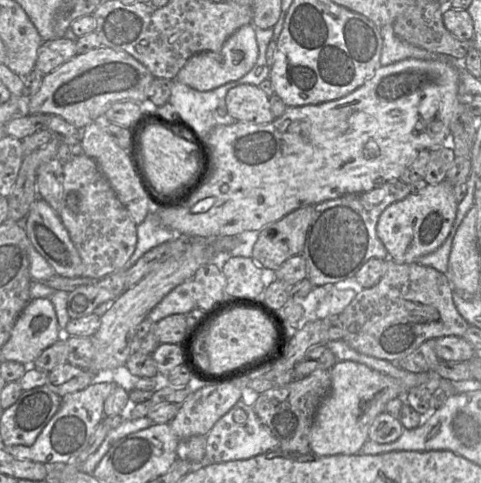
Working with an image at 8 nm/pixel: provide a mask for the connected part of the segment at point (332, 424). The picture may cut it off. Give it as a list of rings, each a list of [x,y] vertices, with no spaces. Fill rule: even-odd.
[[[337,361],[331,368],[330,391],[320,402],[310,430],[310,451],[319,456],[359,453],[369,440],[374,419],[385,411],[386,404],[408,391],[403,383],[355,361]]]

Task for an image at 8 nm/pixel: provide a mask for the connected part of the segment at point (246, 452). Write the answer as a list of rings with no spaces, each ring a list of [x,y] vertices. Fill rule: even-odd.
[[[252,396],[239,400],[225,415],[212,427],[206,436],[205,462],[221,463],[235,460],[245,460],[279,449],[279,441],[257,416],[252,407]],[[237,409],[244,409],[248,418],[244,425],[235,423],[233,416]]]

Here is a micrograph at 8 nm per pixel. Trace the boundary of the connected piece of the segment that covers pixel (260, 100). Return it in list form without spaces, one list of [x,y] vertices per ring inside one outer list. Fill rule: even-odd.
[[[240,84],[227,92],[225,104],[228,113],[236,121],[264,124],[275,119],[269,98],[259,86]]]

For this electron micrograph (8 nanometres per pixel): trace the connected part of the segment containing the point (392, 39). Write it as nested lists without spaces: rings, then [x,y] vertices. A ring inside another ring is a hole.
[[[385,25],[380,28],[383,38],[383,46],[380,57],[381,66],[387,66],[400,60],[414,58],[432,60],[439,56],[400,39],[394,33],[393,25]]]

